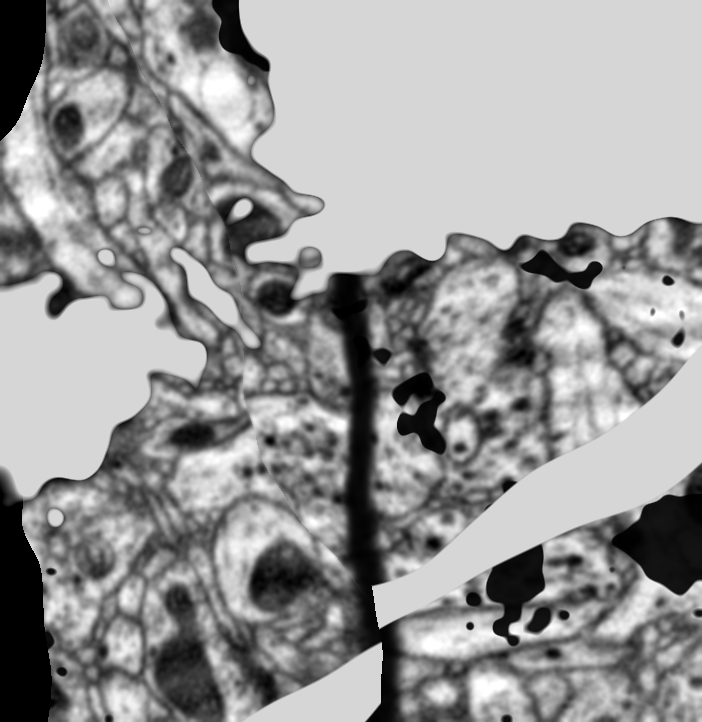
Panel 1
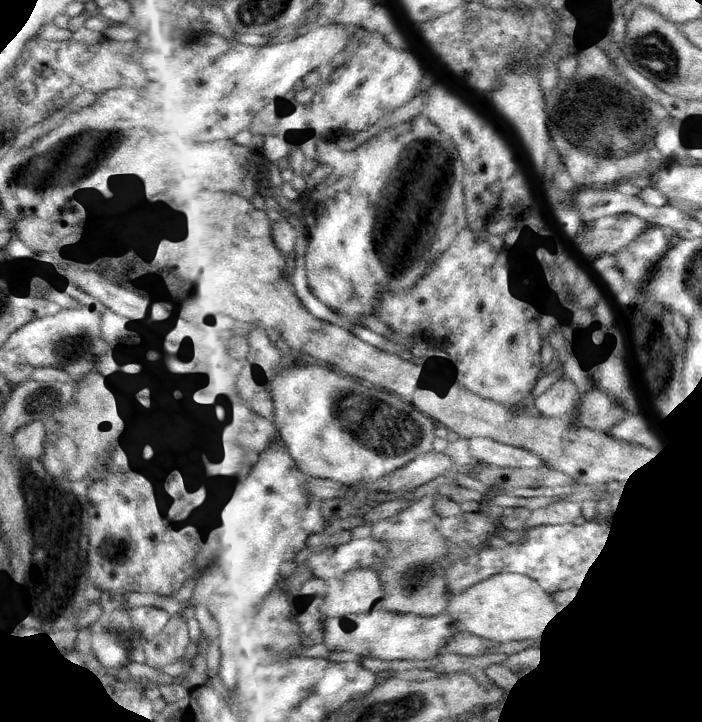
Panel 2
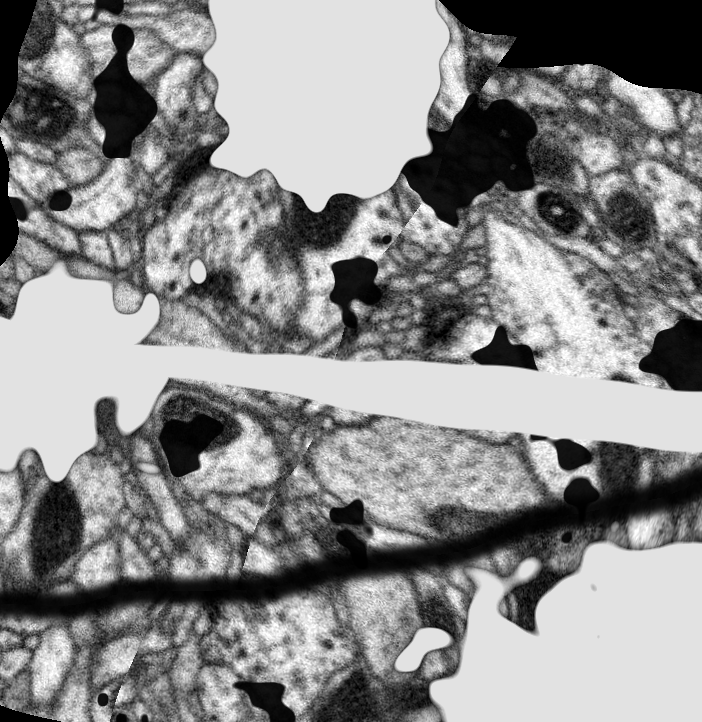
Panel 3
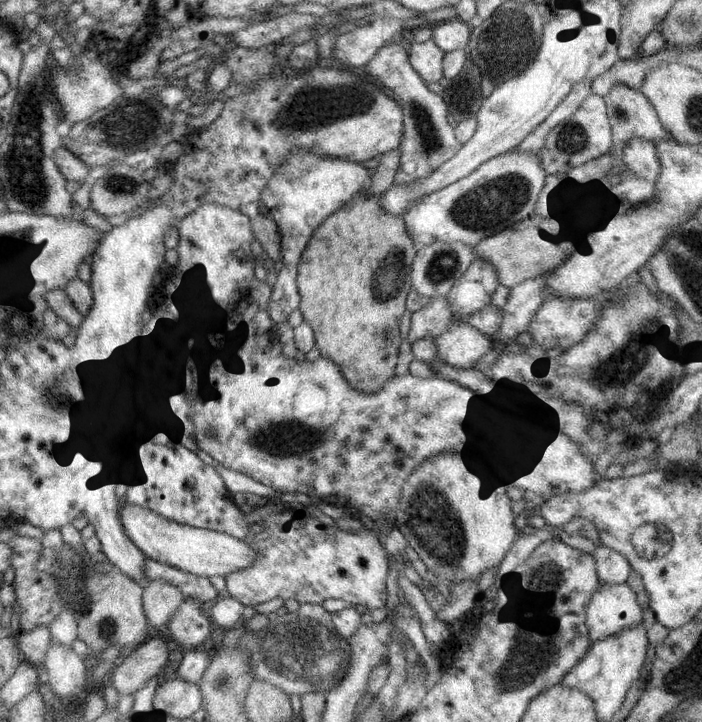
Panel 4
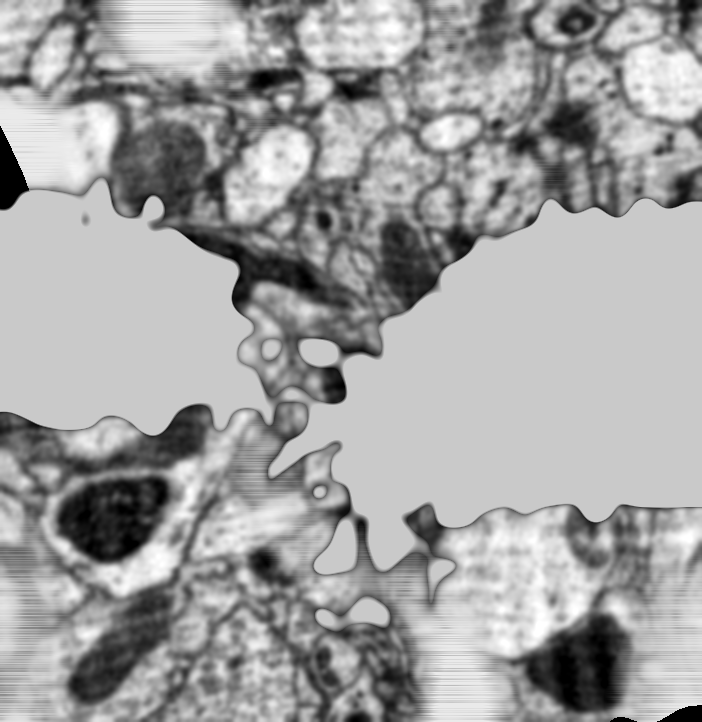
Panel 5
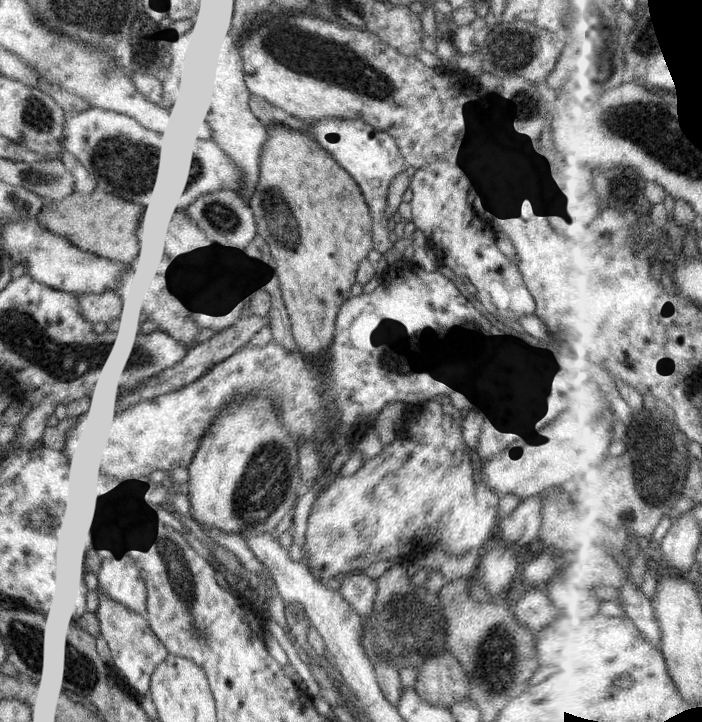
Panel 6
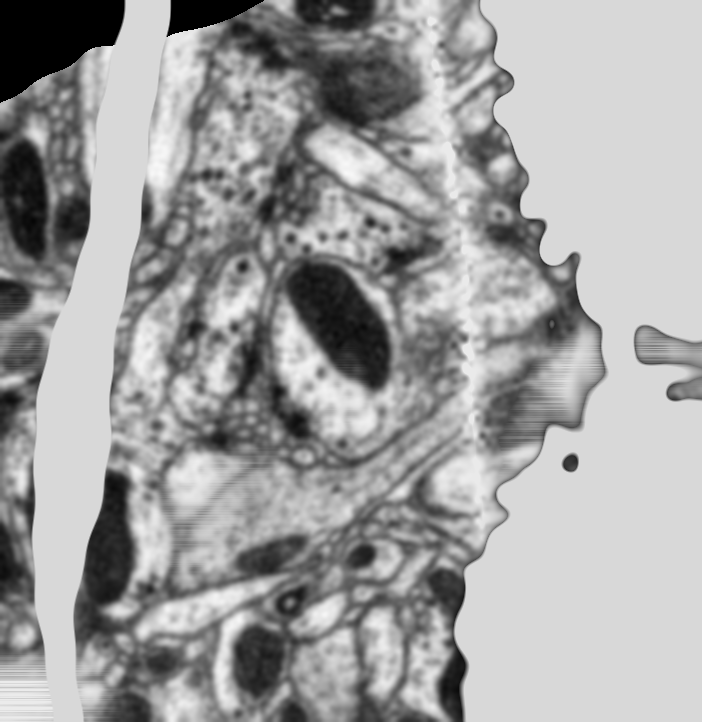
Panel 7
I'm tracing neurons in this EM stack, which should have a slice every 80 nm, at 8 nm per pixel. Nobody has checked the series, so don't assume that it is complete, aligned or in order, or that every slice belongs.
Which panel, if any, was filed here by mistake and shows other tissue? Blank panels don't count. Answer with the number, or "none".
5

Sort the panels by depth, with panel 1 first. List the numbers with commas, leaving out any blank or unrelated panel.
1, 4, 6, 7, 2, 3

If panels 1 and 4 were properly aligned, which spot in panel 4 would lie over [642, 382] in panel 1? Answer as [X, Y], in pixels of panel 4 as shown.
[67, 327]

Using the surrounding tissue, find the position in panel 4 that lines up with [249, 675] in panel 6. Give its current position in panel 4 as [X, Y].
[468, 708]

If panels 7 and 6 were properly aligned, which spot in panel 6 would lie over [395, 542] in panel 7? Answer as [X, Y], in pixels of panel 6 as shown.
[228, 320]

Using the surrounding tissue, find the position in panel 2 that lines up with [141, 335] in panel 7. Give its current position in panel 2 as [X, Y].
[304, 40]

